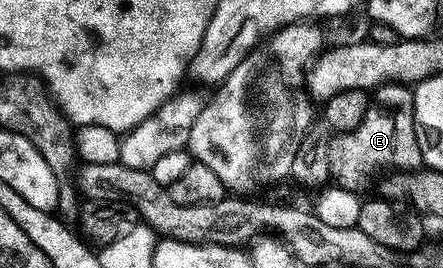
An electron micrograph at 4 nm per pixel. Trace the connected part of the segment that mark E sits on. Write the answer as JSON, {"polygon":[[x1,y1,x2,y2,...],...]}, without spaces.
{"polygon":[[399,82,376,87,374,104,369,105,362,124,351,132,336,132,328,139,330,144,330,172,335,185,360,192,368,177,379,166,389,166,392,172,412,172,422,163,418,148,416,115,412,108,412,90]]}

